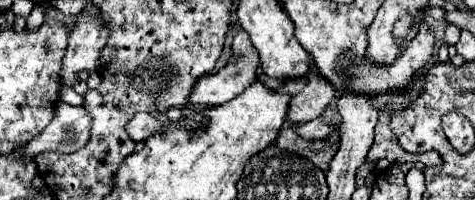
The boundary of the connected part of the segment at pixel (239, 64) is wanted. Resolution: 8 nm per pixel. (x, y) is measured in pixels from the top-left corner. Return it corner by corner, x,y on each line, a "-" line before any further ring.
243,39
239,45
231,45
231,57
215,73
201,77
191,89
189,103
223,105
243,93
245,87
257,81
257,53
255,47

